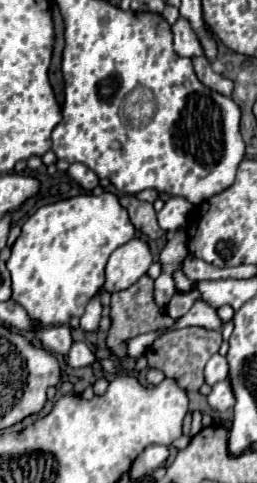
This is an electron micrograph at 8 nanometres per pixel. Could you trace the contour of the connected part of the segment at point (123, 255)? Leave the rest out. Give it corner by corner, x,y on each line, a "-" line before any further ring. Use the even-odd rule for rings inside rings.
133,237
123,247
115,249
109,257
105,267
105,285
109,293
127,289
133,285
141,275
147,273
149,265
153,263
153,253
149,245
141,237

